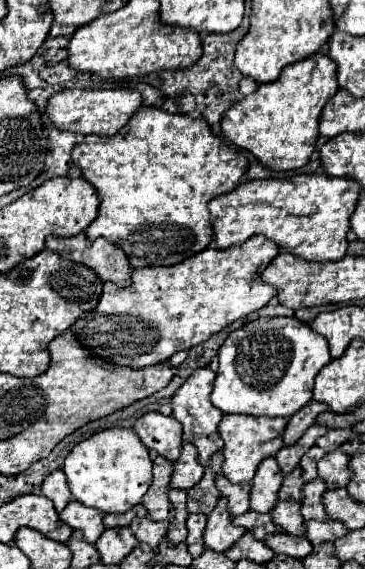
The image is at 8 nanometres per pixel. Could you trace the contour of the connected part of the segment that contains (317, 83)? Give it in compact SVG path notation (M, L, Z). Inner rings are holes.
M314 53L284 67L274 83L260 85L252 95L232 105L222 117L222 133L228 141L254 153L272 171L290 171L306 165L320 137L318 119L330 97L338 93L334 61L324 53Z

